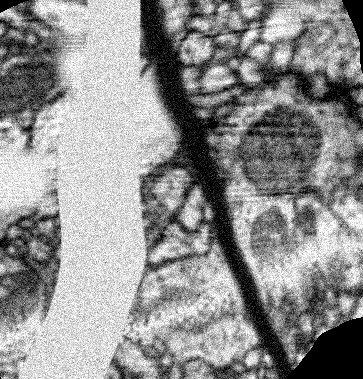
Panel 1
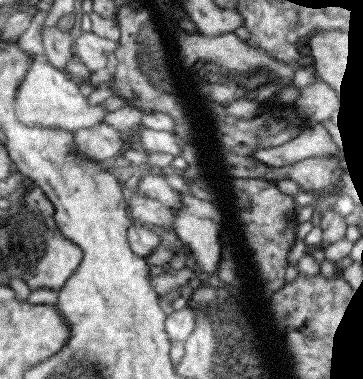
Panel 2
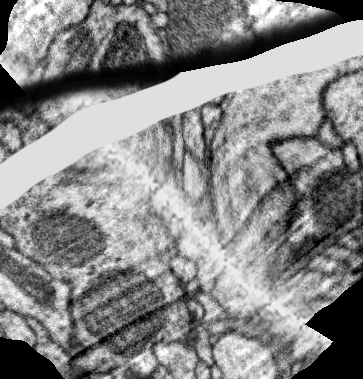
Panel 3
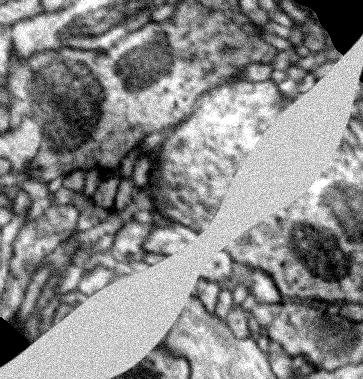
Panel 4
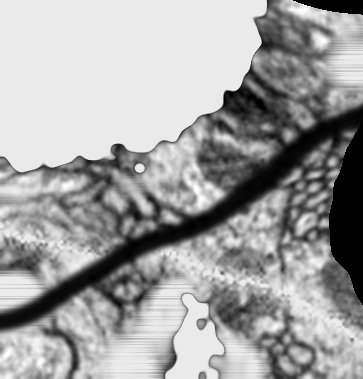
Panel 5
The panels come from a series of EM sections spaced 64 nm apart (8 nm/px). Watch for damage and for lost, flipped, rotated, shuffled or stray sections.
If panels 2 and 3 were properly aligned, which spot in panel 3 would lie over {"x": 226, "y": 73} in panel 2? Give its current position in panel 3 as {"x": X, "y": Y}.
{"x": 12, "y": 272}

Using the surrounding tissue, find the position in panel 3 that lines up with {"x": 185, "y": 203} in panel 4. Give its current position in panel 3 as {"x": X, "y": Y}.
{"x": 161, "y": 135}

